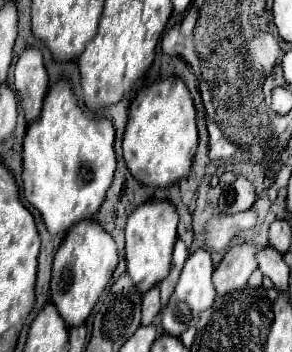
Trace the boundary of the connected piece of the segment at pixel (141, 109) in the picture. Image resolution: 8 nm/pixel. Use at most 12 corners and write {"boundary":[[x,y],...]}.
{"boundary":[[161,79],[129,107],[131,175],[169,187],[197,151],[187,85]]}

